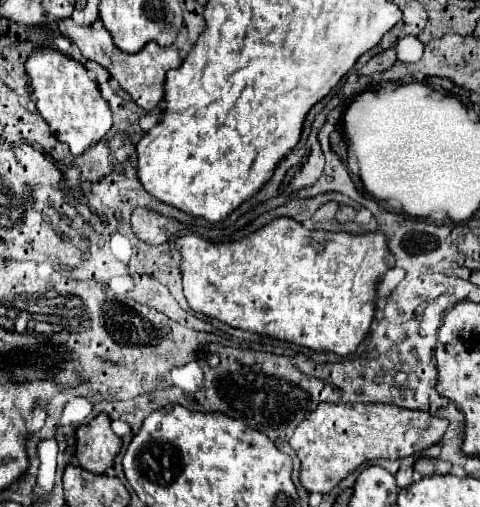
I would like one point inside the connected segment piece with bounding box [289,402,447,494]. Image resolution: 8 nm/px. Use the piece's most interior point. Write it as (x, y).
(334, 439)

